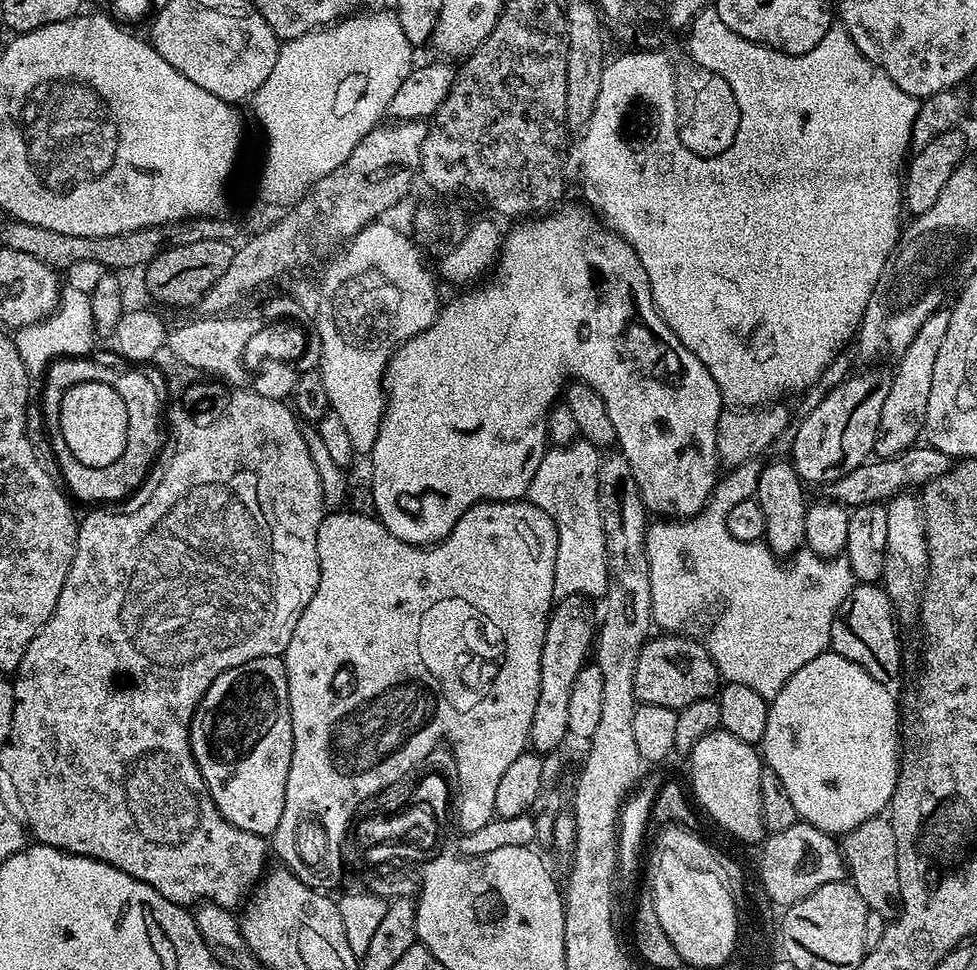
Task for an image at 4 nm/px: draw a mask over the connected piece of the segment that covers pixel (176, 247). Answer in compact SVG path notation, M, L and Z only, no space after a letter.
M203 240L202 242L190 242L189 244L173 244L165 247L164 251L158 253L152 261L143 269L144 284L148 292L160 304L169 304L172 308L184 308L187 304L199 305L200 299L226 274L230 266L230 258L234 258L236 248L227 240Z

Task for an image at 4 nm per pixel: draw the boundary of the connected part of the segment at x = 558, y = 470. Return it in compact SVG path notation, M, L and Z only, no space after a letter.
M583 438L564 448L549 447L544 454L544 463L538 466L534 482L528 488L527 499L534 506L546 510L558 530L558 558L554 562L554 594L557 598L583 596L602 598L608 593L608 563L606 562L606 538L600 525L598 506L598 472L602 457L601 449L595 448Z

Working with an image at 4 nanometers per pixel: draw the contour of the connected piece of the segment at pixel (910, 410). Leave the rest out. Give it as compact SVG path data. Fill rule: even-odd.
M941 310L930 314L926 322L914 334L910 346L895 361L896 368L891 369L892 381L890 382L890 394L886 394L886 403L882 406L882 418L880 429L876 435L874 449L877 457L896 456L913 447L916 440L921 439L925 431L924 415L926 406L930 402L930 386L934 382L934 362L938 358L938 350L942 347L942 341L946 338L946 329L950 326L950 311Z

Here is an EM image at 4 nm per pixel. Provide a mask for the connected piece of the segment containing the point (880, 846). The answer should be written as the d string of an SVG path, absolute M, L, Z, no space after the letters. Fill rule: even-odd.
M879 815L862 822L854 830L843 833L839 846L844 855L847 879L858 890L858 894L862 894L869 913L895 917L902 905L898 886L898 846L894 842L891 819Z

